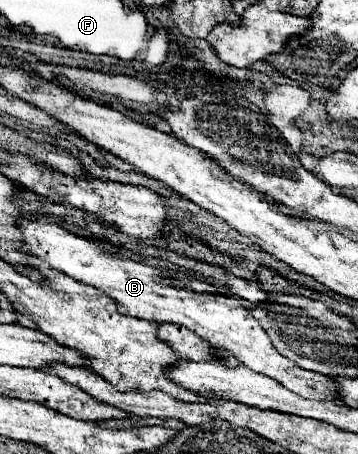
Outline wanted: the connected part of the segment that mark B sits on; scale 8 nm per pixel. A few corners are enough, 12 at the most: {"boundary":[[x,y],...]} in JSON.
{"boundary":[[59,223],[25,249],[131,317],[183,325],[305,399],[335,381],[279,355],[237,299],[167,285]]}

